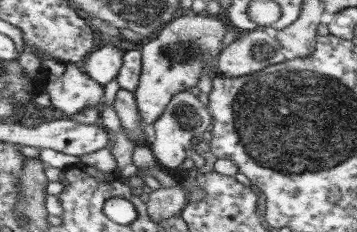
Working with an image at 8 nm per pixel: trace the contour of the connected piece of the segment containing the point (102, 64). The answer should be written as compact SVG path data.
M109 43L91 53L90 57L81 64L80 69L83 74L89 74L93 80L105 86L111 80L117 80L124 63L123 57L125 57L123 50Z

